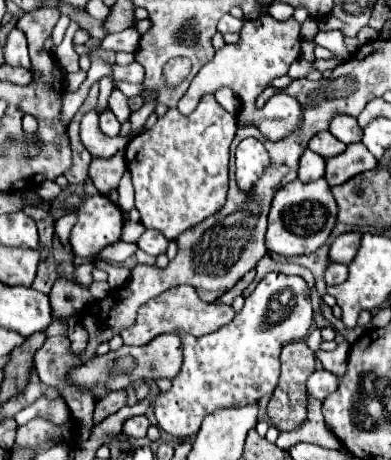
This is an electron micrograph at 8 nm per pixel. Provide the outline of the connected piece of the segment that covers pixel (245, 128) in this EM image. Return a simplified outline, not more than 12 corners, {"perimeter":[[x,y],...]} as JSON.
{"perimeter":[[251,124],[239,126],[231,150],[237,148],[239,140],[257,138],[265,140],[255,126]]}

